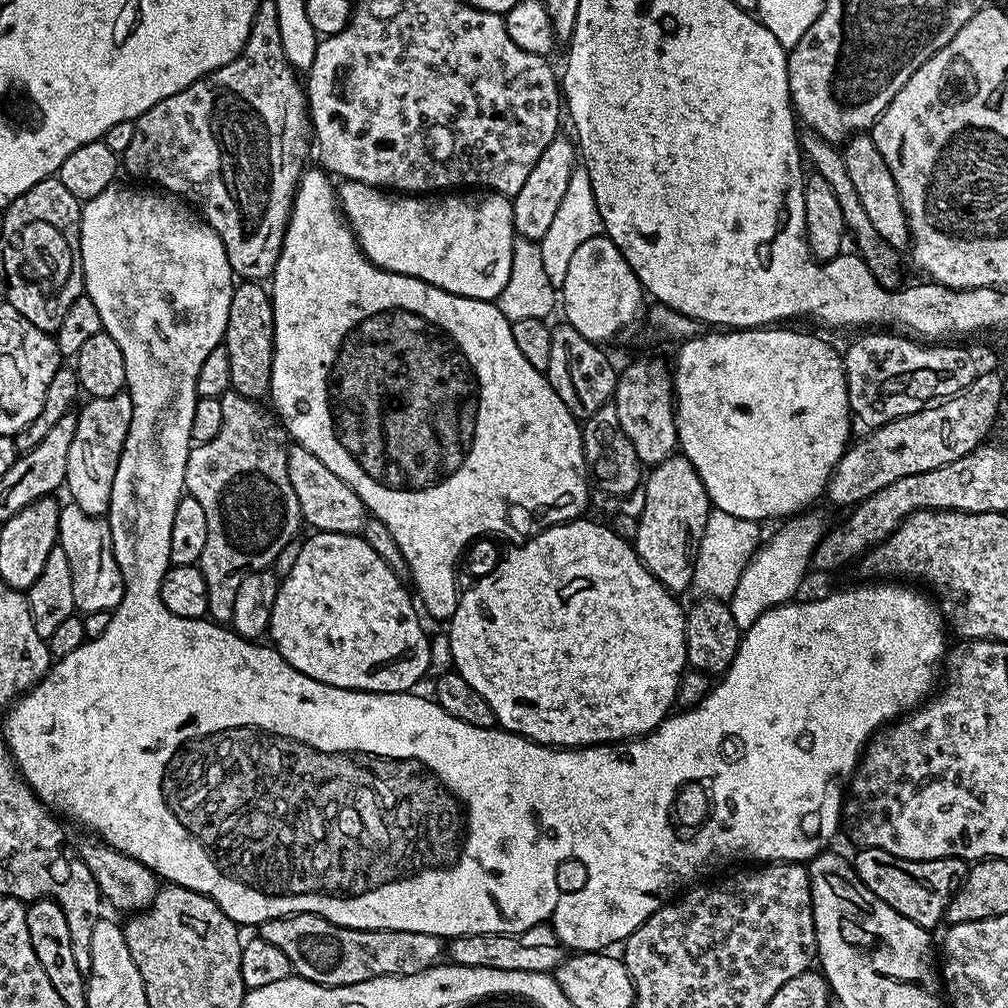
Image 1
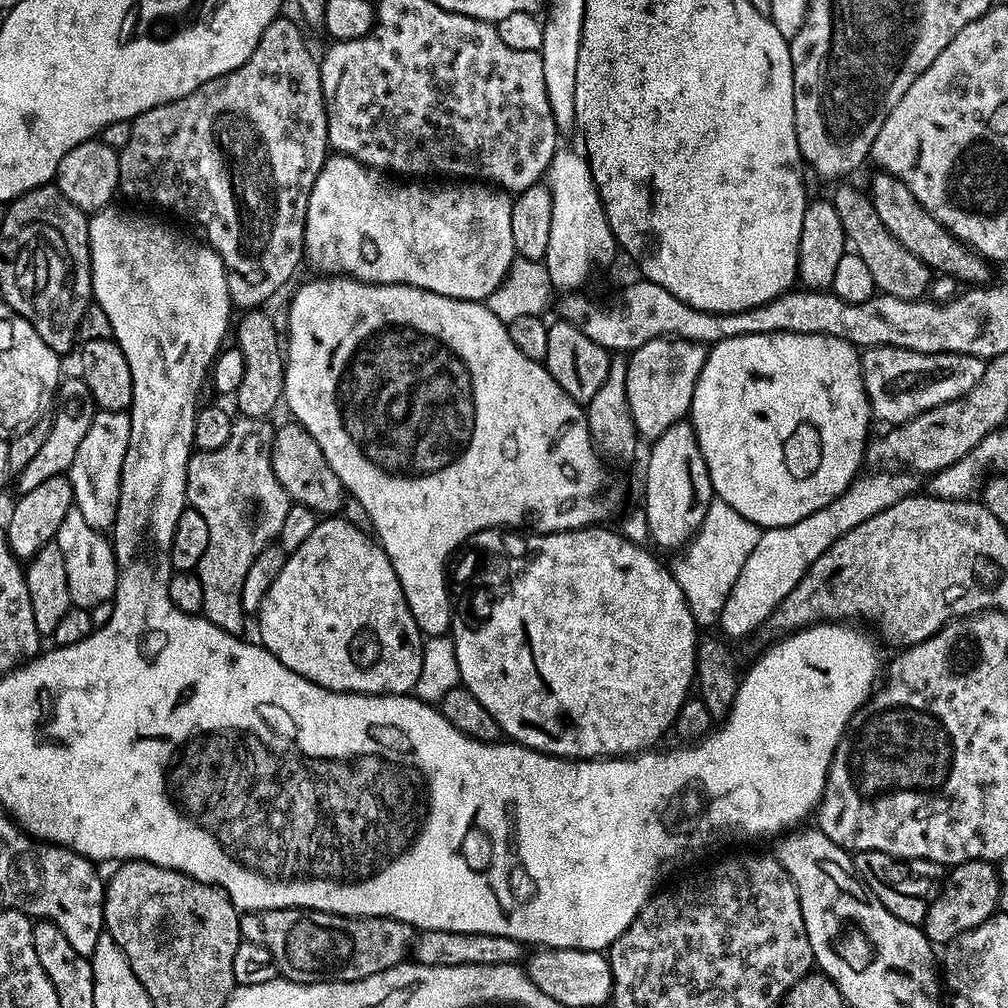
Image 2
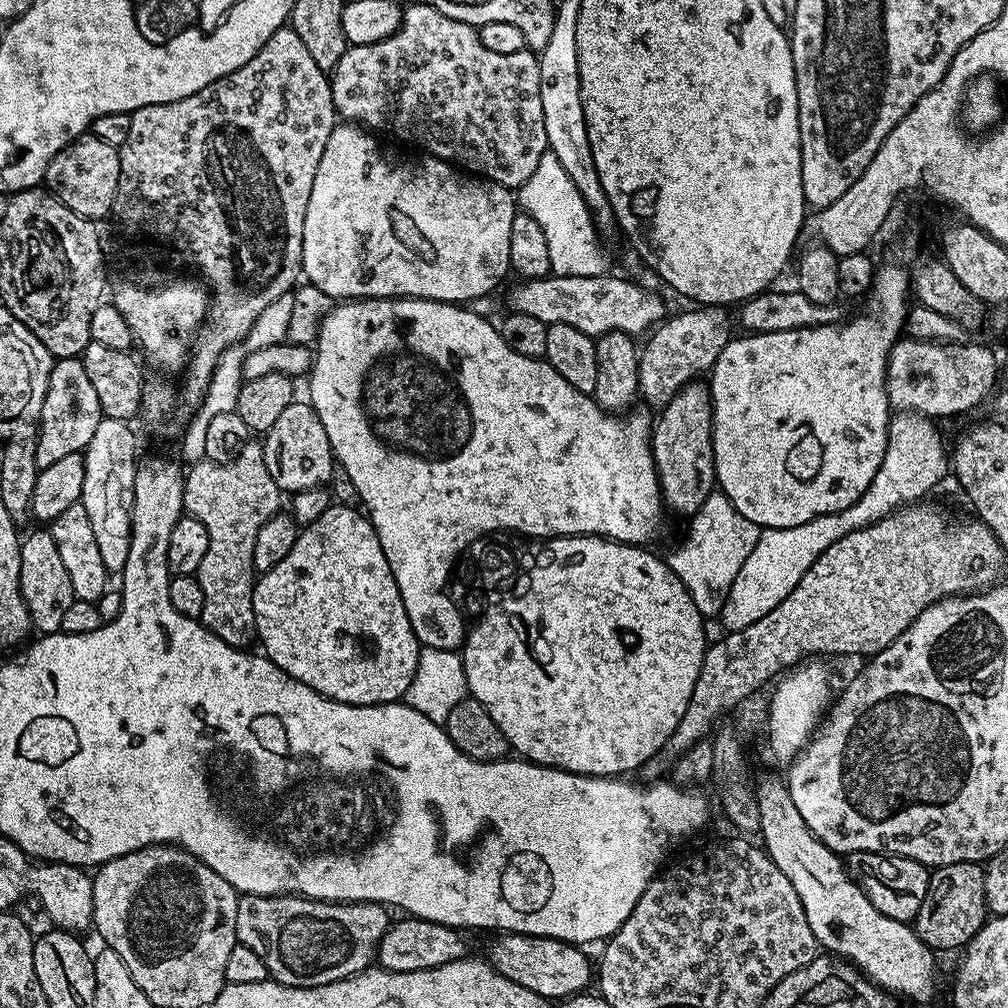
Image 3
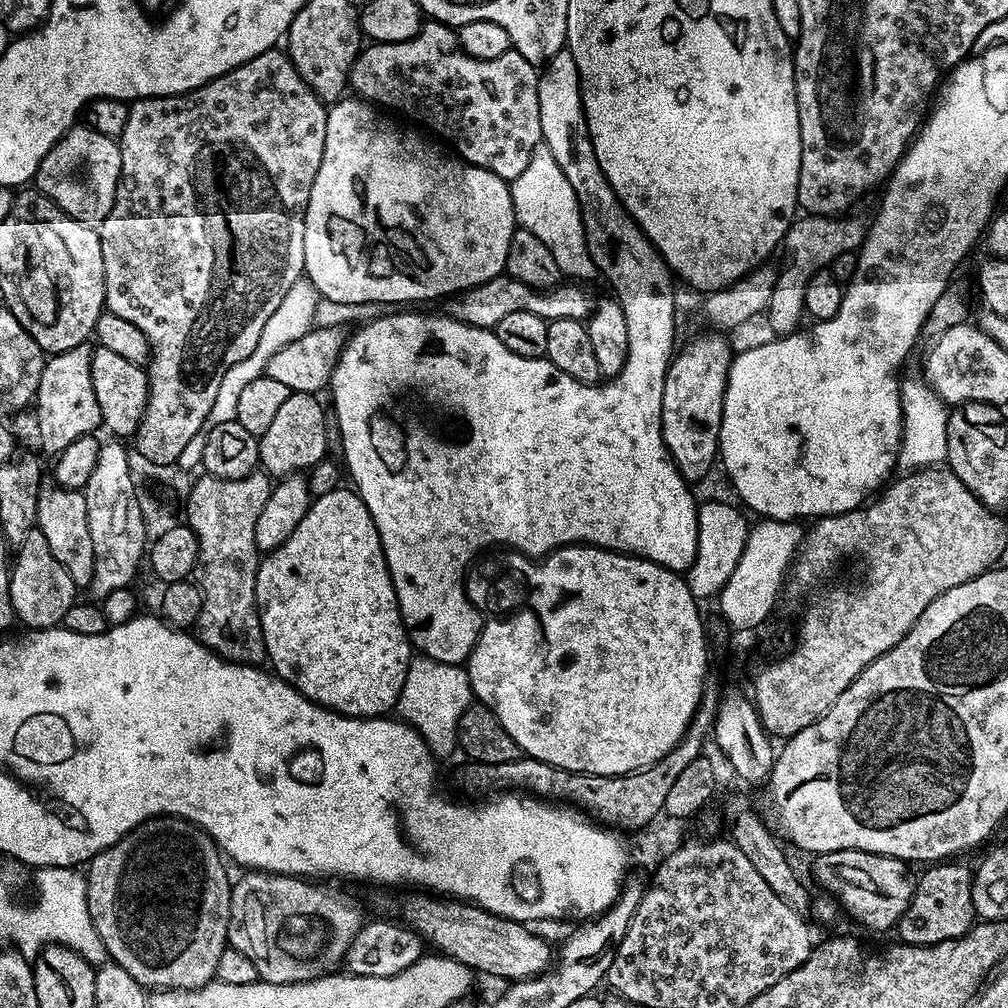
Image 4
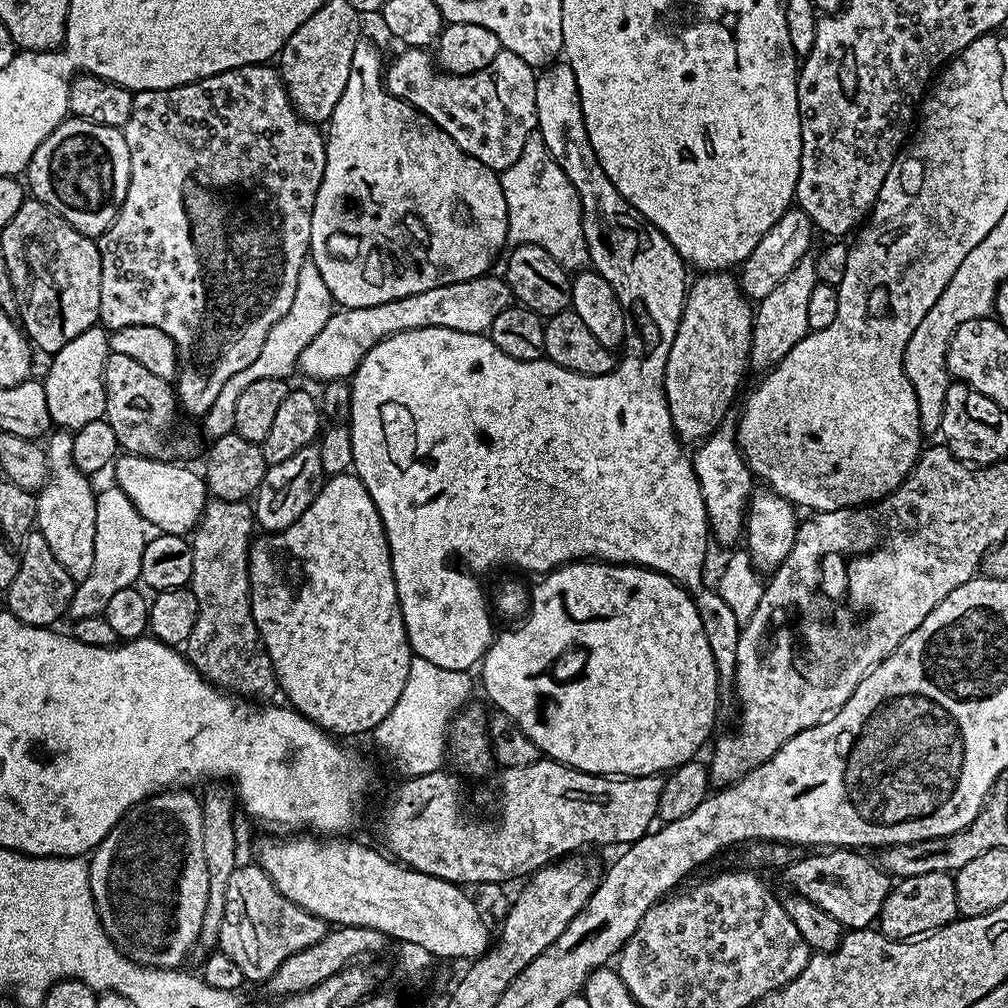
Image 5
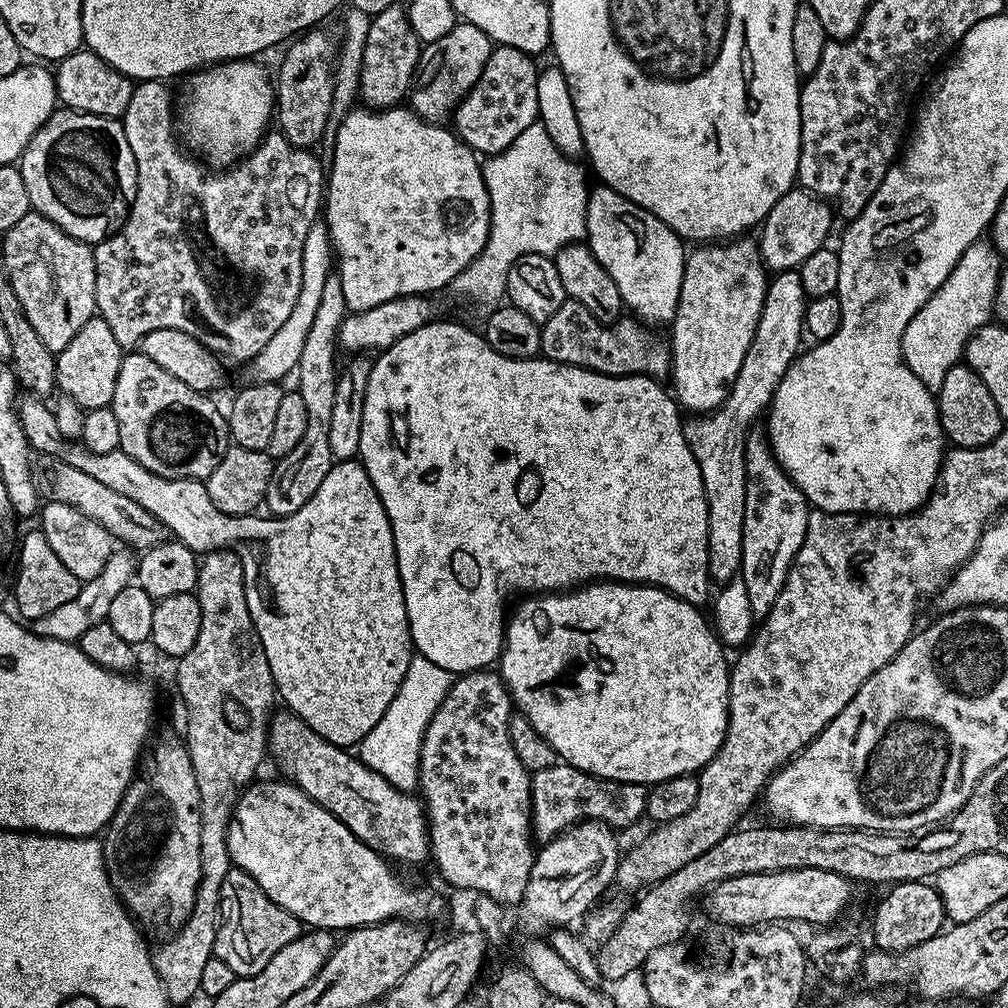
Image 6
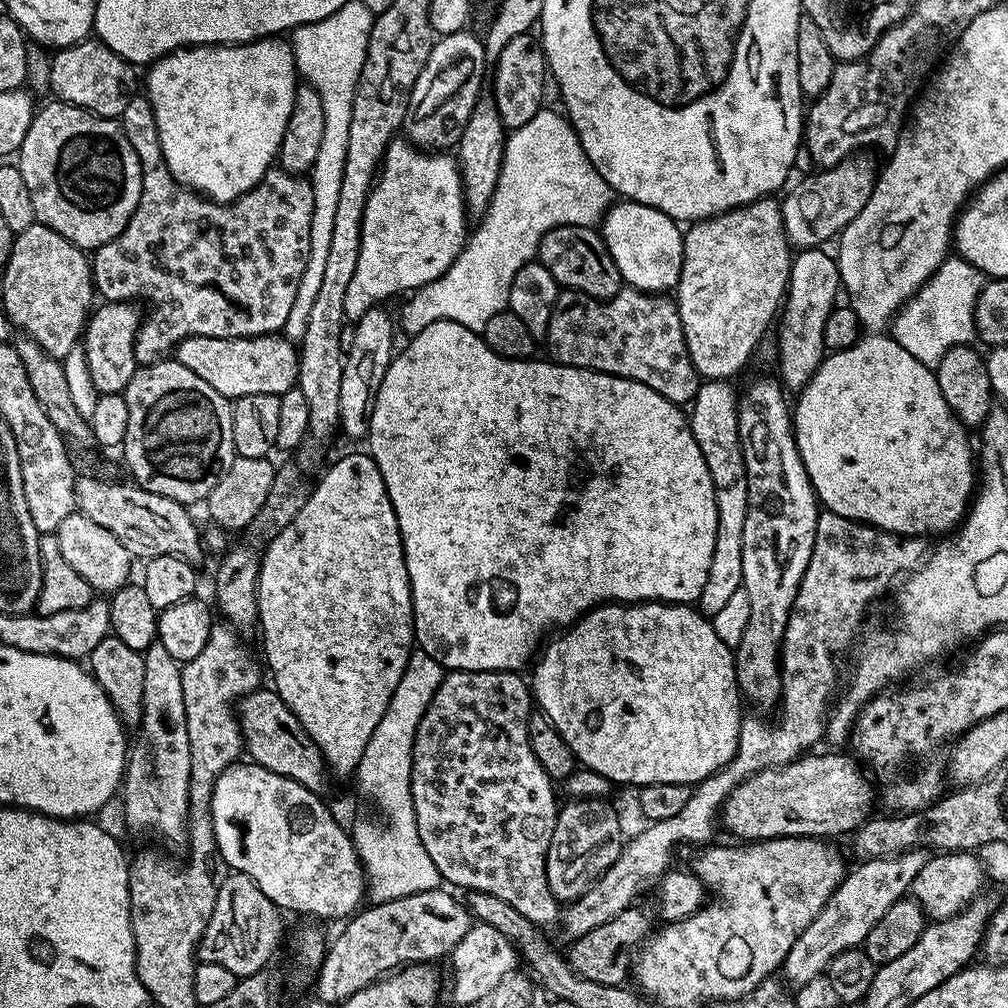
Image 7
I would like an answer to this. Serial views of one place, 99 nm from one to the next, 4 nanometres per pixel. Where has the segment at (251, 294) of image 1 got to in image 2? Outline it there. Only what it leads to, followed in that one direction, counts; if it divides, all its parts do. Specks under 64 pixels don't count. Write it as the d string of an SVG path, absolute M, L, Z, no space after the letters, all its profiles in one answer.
M248 310L243 313L240 325L235 325L235 343L240 349L244 359L242 382L238 382L234 399L235 411L240 416L250 418L268 418L276 407L281 407L284 398L284 357L285 349L282 347L282 336L276 333L276 324L264 313L264 310Z

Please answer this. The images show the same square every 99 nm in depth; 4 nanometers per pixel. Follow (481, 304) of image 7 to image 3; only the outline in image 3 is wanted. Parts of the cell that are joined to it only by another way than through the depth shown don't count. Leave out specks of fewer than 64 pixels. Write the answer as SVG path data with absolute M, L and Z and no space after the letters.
M544 152L538 158L534 174L518 189L518 204L523 215L534 218L546 234L546 246L550 250L551 275L569 276L570 278L594 278L609 271L608 260L604 257L602 237L592 221L590 210L578 194L578 186L570 182L570 174L562 170L562 162L554 158L552 152Z

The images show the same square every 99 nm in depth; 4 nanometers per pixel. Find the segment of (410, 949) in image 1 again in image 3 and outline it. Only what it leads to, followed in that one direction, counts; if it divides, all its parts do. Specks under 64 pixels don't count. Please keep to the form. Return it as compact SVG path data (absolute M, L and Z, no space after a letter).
M241 895L238 902L238 918L236 919L236 938L239 943L250 946L250 950L254 950L254 954L258 954L258 958L262 958L262 962L266 962L269 977L275 980L277 984L285 984L291 988L317 988L323 984L344 980L348 976L355 976L357 972L365 971L376 960L378 946L390 926L388 912L389 909L383 904L338 904L334 900L311 900L305 896Z

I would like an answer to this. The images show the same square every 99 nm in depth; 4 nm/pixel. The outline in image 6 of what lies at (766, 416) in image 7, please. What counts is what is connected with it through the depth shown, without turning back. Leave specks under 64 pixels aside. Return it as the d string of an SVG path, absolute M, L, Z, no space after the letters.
M763 431L749 432L744 447L744 461L746 462L746 518L742 522L742 562L738 576L744 581L746 594L750 594L750 610L753 617L763 618L774 606L786 582L786 574L802 546L810 505L808 499L800 493L800 487L789 478L787 472L776 461L772 445L768 443L768 437Z

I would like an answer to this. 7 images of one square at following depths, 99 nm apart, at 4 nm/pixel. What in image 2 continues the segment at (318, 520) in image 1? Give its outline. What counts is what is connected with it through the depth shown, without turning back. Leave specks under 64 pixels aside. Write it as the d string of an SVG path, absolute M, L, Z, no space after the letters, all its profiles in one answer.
M287 423L277 427L272 438L272 465L282 490L286 490L291 503L306 506L317 514L339 513L346 497L343 482L330 470L330 462L326 462L326 454L322 454L322 446L314 437L300 424Z

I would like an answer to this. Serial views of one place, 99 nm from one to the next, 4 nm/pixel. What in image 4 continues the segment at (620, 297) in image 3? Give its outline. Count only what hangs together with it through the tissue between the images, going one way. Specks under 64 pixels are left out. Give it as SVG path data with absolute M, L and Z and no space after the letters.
M501 274L482 282L476 288L468 288L459 293L455 298L447 301L447 315L462 321L470 326L495 329L502 318L509 314L515 314L517 310L526 310L530 314L538 314L543 320L557 320L558 318L570 318L581 322L587 321L594 307L594 297L587 292L587 287L576 282L561 282L555 288L531 288L526 282L518 282L518 278Z

